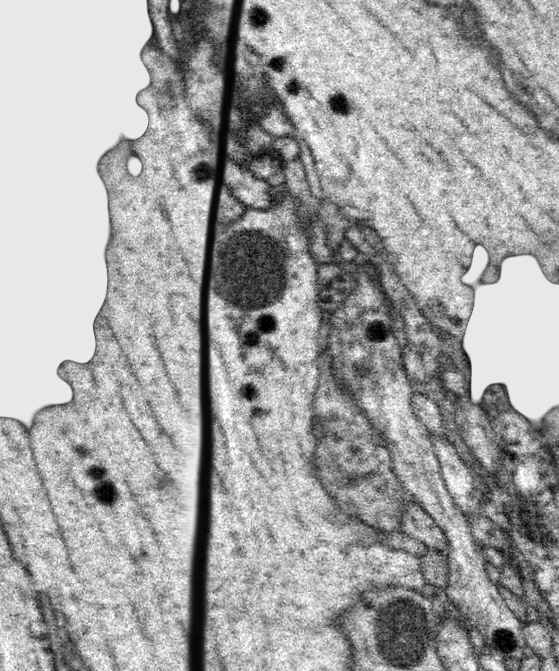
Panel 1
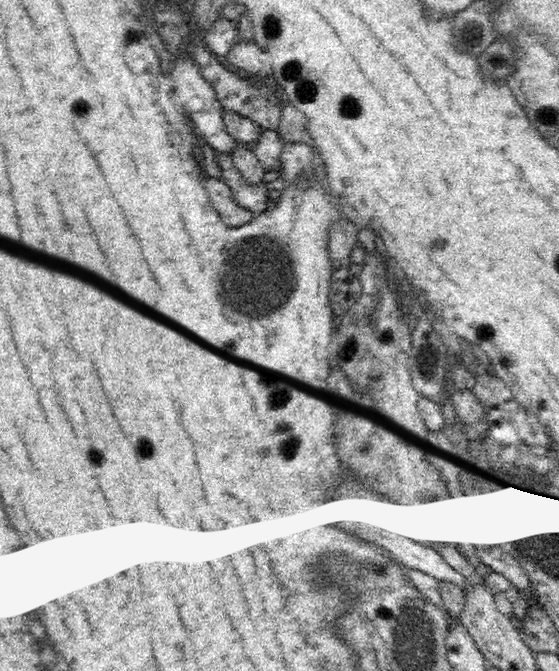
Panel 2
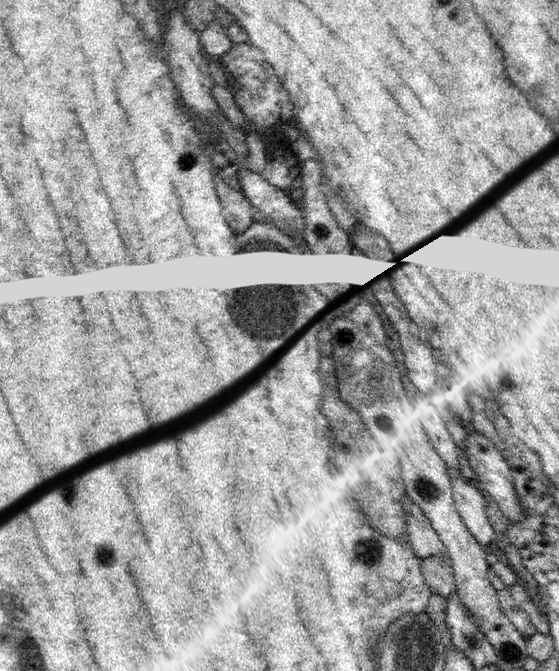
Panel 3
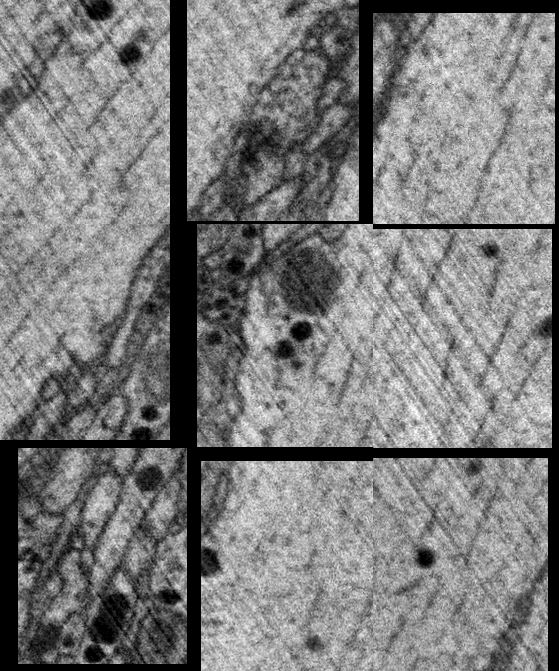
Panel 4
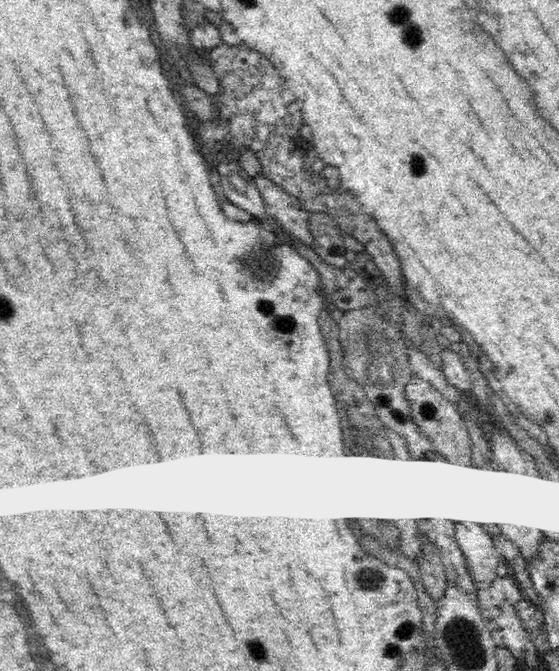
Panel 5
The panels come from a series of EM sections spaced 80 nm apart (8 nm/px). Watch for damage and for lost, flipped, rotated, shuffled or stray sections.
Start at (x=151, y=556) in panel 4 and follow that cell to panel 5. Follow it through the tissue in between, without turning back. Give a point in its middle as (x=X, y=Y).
(x=434, y=575)

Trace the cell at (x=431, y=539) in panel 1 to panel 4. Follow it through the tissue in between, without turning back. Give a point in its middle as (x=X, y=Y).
(x=159, y=520)

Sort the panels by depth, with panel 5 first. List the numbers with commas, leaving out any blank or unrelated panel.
5, 4, 3, 1, 2

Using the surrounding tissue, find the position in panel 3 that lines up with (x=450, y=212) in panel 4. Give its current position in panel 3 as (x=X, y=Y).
(x=104, y=205)

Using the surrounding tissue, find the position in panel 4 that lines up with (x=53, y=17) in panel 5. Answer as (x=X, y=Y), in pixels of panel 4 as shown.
(x=502, y=56)

